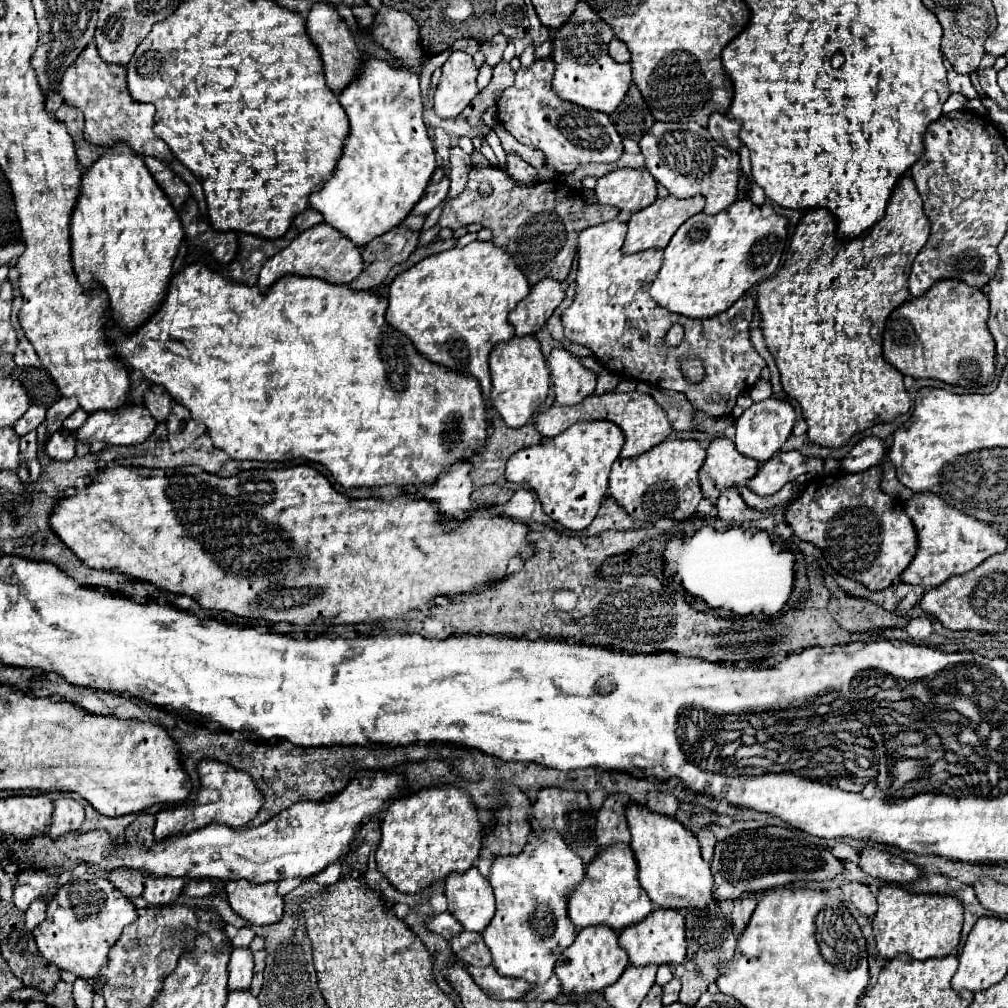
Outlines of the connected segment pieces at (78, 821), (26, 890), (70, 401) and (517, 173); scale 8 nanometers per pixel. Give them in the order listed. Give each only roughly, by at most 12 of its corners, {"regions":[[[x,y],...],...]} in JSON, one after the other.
{"regions":[[[73,798],[53,802],[51,838],[81,830],[83,806]],[[25,870],[17,876],[13,902],[27,910],[43,894],[57,892],[55,874]],[[61,398],[47,410],[49,434],[79,408],[75,398]],[[519,154],[507,156],[507,174],[523,184],[537,182],[537,170]]]}

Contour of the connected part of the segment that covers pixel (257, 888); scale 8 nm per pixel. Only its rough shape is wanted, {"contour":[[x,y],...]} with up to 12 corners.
{"contour":[[233,880],[231,908],[249,924],[275,924],[283,898],[275,882]]}

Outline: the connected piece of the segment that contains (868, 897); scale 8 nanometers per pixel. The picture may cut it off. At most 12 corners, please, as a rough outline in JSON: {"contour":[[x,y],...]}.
{"contour":[[843,884],[851,904],[865,916],[875,916],[877,900],[869,886]]}

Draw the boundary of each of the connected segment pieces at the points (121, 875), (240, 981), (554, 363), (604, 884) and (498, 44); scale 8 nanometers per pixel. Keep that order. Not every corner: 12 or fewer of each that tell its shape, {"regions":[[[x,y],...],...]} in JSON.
{"regions":[[[127,870],[107,876],[127,898],[143,896],[145,878]],[[233,948],[229,990],[247,990],[253,978],[253,952]],[[565,348],[547,362],[559,404],[595,392],[595,374]],[[629,844],[603,848],[567,894],[579,930],[653,910]],[[497,34],[485,44],[481,52],[485,62],[495,66],[503,60],[509,40],[503,34]]]}

